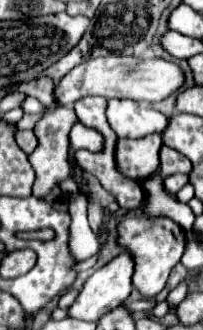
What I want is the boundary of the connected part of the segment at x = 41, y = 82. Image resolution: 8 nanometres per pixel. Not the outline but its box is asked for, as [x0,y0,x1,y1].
[17,79,55,107]

